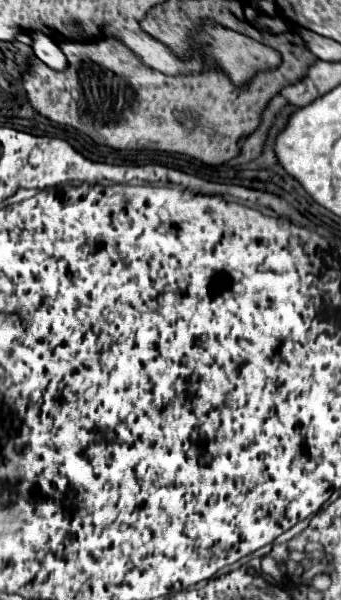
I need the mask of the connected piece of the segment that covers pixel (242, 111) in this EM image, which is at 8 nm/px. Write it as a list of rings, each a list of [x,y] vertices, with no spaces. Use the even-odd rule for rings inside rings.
[[[289,28],[287,32],[281,34],[271,34],[271,32],[261,32],[261,34],[265,36],[269,34],[269,40],[265,42],[263,38],[259,42],[271,44],[275,50],[279,50],[283,62],[279,70],[255,78],[251,82],[251,88],[243,88],[243,90],[235,88],[231,80],[227,80],[227,76],[215,74],[215,70],[207,70],[201,76],[177,76],[177,78],[163,76],[161,72],[155,72],[145,64],[139,64],[139,60],[131,56],[131,52],[127,52],[127,48],[123,48],[123,44],[119,44],[117,40],[59,44],[69,60],[69,66],[63,72],[51,70],[41,60],[31,58],[31,68],[23,74],[23,88],[27,90],[31,106],[39,114],[43,114],[45,118],[57,124],[73,126],[75,130],[87,134],[97,144],[105,144],[115,150],[179,152],[197,158],[205,164],[225,164],[241,154],[241,148],[237,146],[239,140],[243,136],[253,134],[259,128],[263,110],[267,108],[271,98],[275,98],[281,92],[281,88],[303,80],[307,76],[307,70],[319,60],[317,56],[313,56],[313,52],[309,52],[309,48],[305,46],[303,38],[295,28]]]

